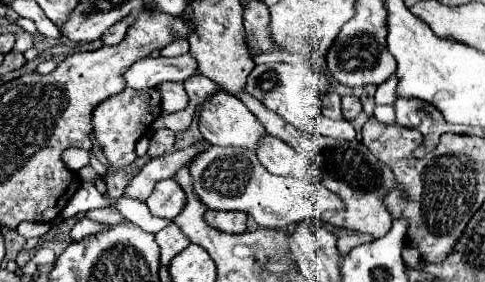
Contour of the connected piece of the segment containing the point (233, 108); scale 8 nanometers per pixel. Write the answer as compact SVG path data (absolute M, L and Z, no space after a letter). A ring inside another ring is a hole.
M216 93L216 95L212 95L210 101L204 103L202 115L200 115L200 133L212 145L242 147L242 149L252 149L252 151L258 147L260 139L264 135L268 135L264 125L254 117L254 113L238 97L234 97L230 93Z

